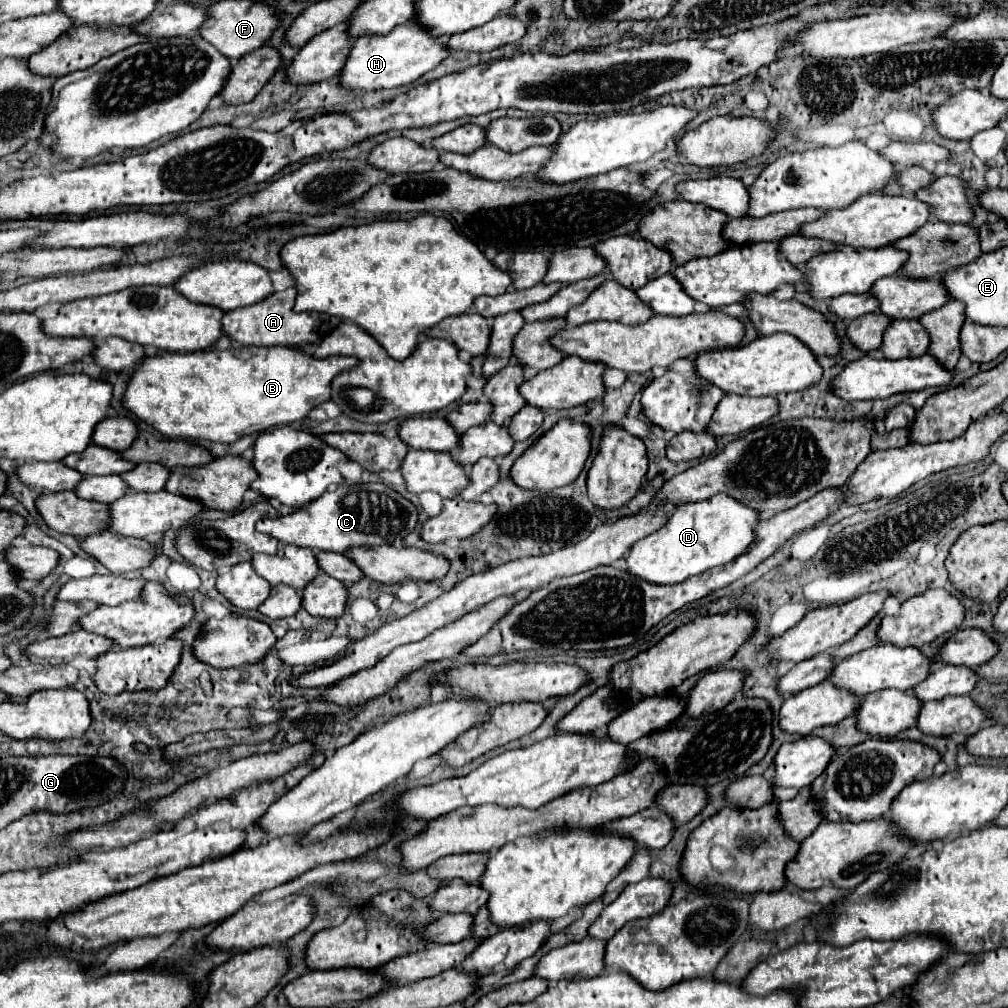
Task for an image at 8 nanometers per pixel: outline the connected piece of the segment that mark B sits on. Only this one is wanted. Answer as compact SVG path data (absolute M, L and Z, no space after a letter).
M245 346L239 350L197 351L197 353L171 353L161 351L159 355L145 357L135 373L127 381L123 393L123 407L131 411L139 421L151 425L161 435L169 439L193 439L193 441L217 441L233 443L245 435L267 431L275 425L285 425L305 419L305 415L329 401L331 397L331 379L337 377L343 369L349 369L357 363L355 357L325 357L315 359L303 355L291 347Z

